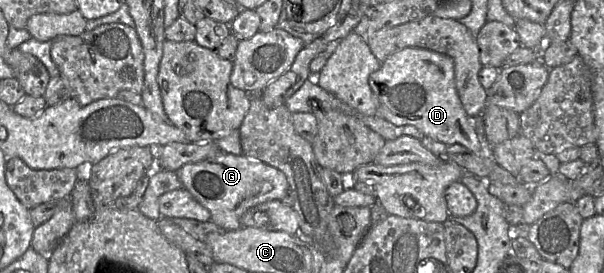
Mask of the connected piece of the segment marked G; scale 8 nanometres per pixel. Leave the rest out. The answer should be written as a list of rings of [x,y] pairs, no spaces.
[[[226,152],[211,160],[185,164],[176,173],[183,187],[210,212],[211,221],[226,231],[240,229],[240,219],[251,207],[282,200],[289,190],[286,175],[279,169],[258,159]]]

